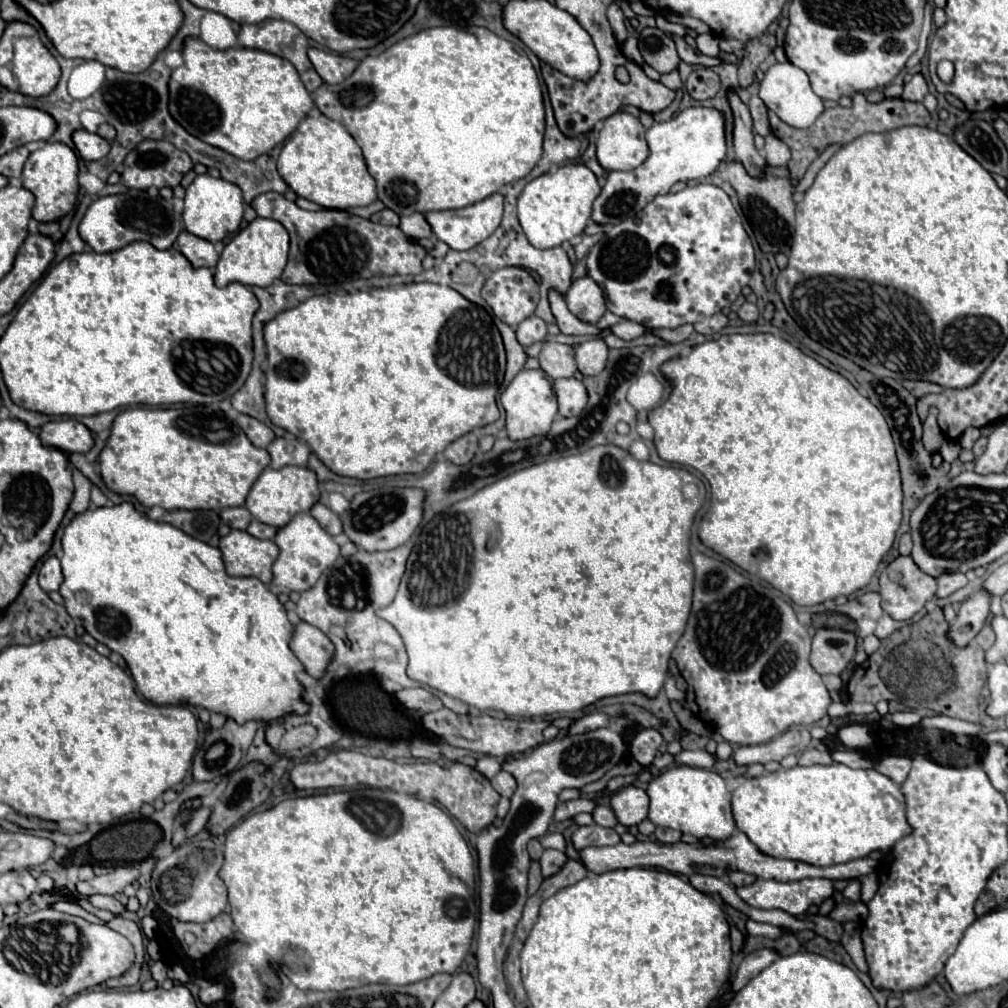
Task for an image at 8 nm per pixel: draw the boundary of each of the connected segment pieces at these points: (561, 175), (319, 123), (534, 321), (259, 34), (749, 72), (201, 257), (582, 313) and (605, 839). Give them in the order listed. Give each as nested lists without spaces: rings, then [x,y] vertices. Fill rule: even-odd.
[[[585,165],[559,167],[555,173],[545,173],[529,181],[517,201],[519,223],[529,243],[537,249],[551,249],[583,233],[591,217],[591,205],[599,193],[601,187],[597,183],[597,177]]]
[[[325,115],[307,117],[299,123],[297,131],[281,149],[277,171],[299,197],[315,201],[321,207],[365,207],[377,199],[375,179],[367,171],[359,145],[341,123],[331,121]]]
[[[531,315],[531,317],[527,317],[523,323],[519,323],[515,331],[517,331],[519,343],[521,343],[523,347],[529,347],[529,345],[539,343],[539,341],[545,339],[545,335],[547,335],[547,325],[545,325],[543,319]]]
[[[265,21],[256,25],[241,25],[239,47],[259,49],[283,57],[291,61],[299,73],[311,69],[311,61],[307,57],[309,39],[292,23]]]
[[[763,35],[757,39],[751,39],[745,45],[745,57],[739,63],[739,85],[741,87],[749,87],[753,83],[755,71],[759,67],[759,63],[775,49],[775,37],[773,35]]]
[[[183,231],[177,237],[177,249],[191,261],[193,267],[209,267],[215,269],[219,261],[219,253],[215,245],[207,239],[201,239],[189,231]]]
[[[589,277],[575,279],[565,295],[569,311],[585,323],[597,323],[605,313],[605,295],[603,289]]]
[[[597,823],[579,827],[573,833],[573,845],[575,845],[575,849],[585,849],[589,845],[615,845],[619,841],[621,841],[621,837],[615,833],[615,829],[599,827]]]

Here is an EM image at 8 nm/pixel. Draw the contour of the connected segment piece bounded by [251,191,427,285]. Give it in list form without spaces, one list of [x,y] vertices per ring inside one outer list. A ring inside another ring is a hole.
[[[263,193],[251,201],[251,207],[257,211],[259,217],[269,217],[279,221],[291,235],[291,247],[289,247],[289,261],[281,275],[283,283],[289,285],[331,285],[341,283],[347,279],[369,279],[377,273],[383,275],[417,275],[423,271],[421,261],[427,255],[427,251],[415,243],[409,241],[399,227],[387,227],[379,223],[371,223],[367,219],[343,213],[343,211],[305,211],[297,207],[297,203],[285,199],[281,193]]]

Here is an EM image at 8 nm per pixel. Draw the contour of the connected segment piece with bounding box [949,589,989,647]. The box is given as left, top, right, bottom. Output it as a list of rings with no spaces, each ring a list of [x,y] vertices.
[[[985,589],[971,595],[967,601],[961,603],[961,609],[957,613],[957,621],[949,629],[949,639],[965,647],[985,625],[985,619],[989,615],[989,593]]]

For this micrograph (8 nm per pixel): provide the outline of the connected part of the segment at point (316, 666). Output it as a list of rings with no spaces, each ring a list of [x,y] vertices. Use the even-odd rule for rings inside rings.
[[[303,621],[295,625],[289,645],[295,657],[303,663],[305,671],[315,679],[319,679],[325,673],[327,663],[335,651],[333,643],[317,627]]]

